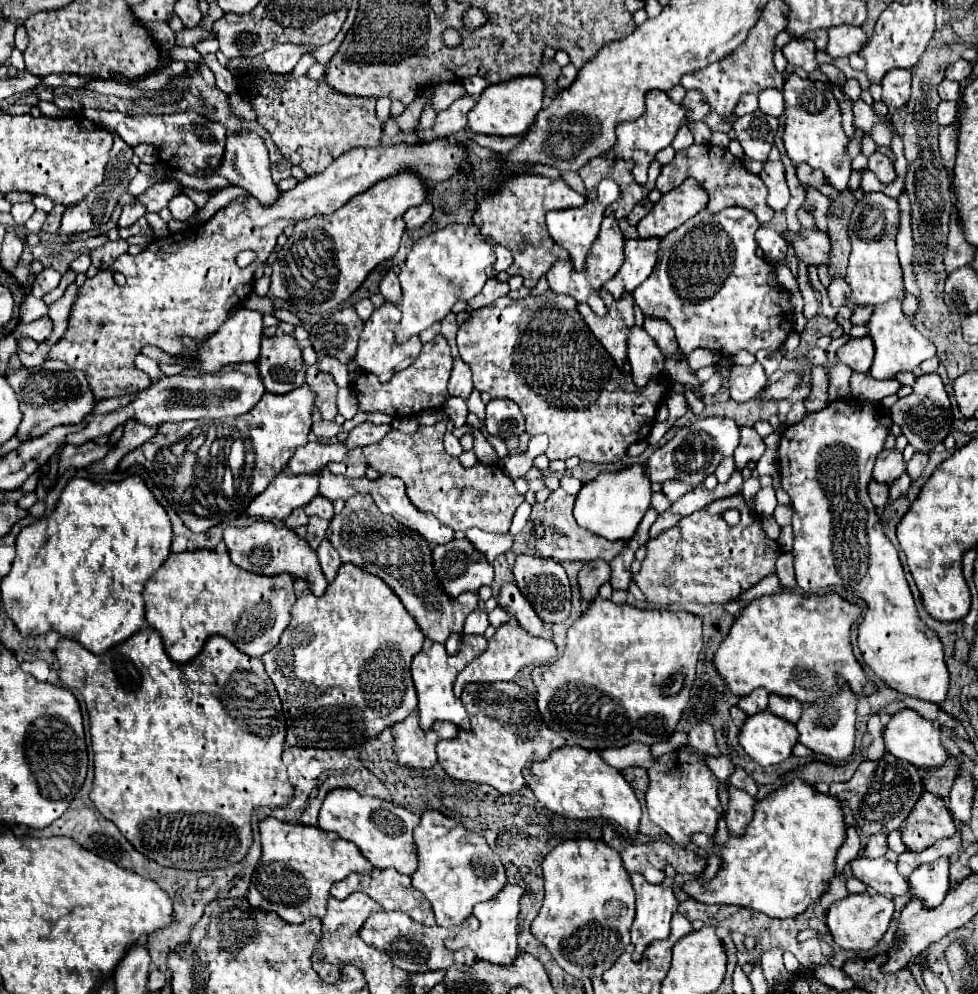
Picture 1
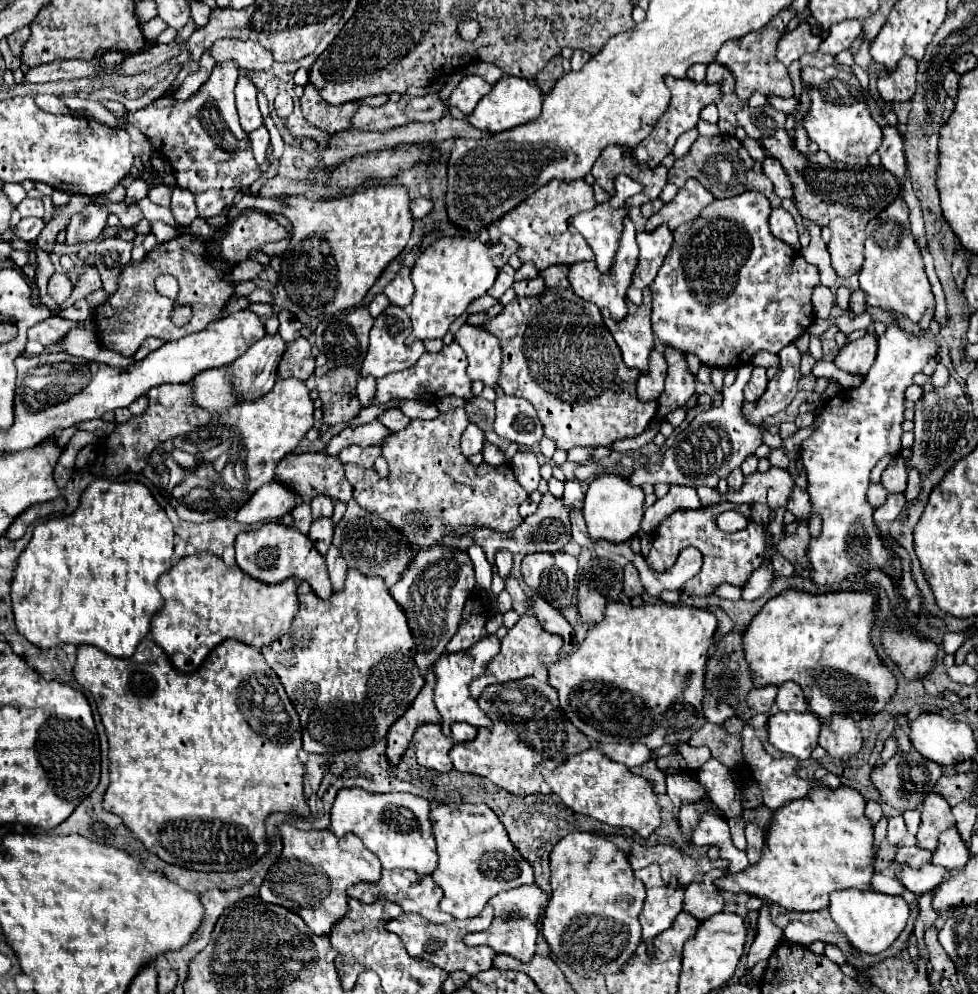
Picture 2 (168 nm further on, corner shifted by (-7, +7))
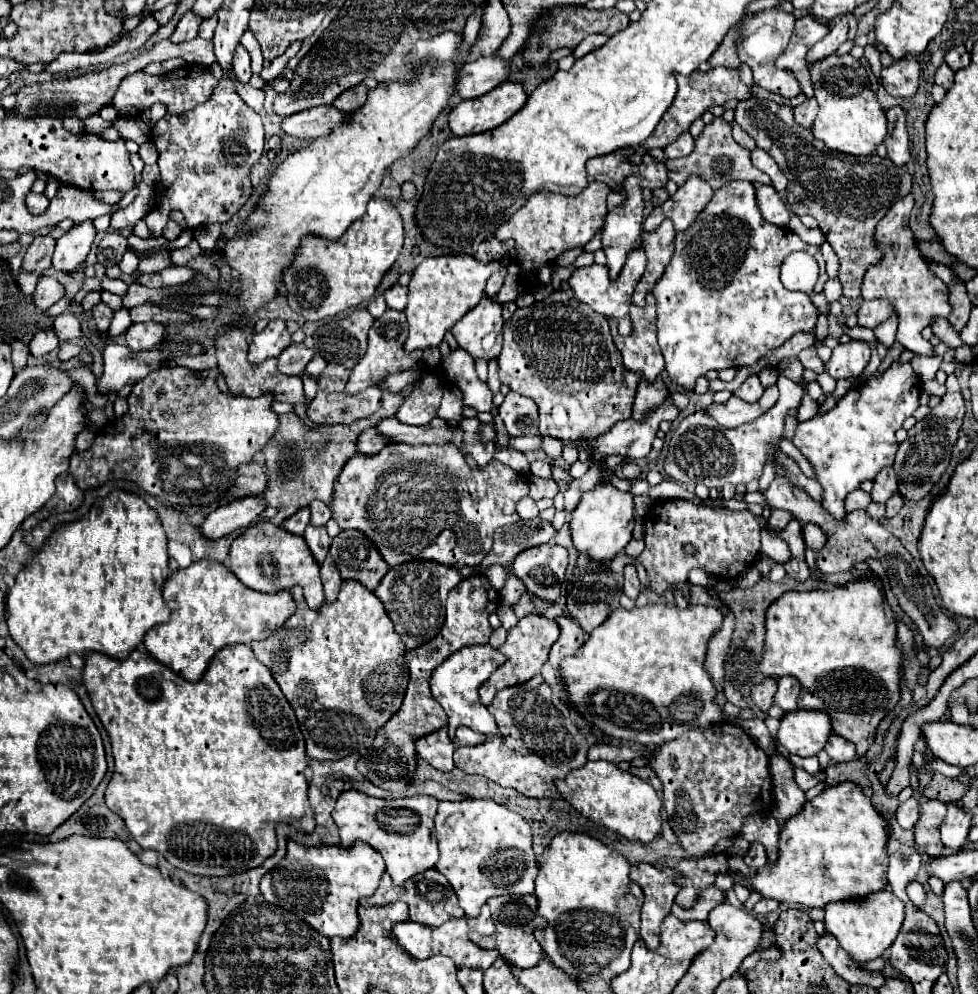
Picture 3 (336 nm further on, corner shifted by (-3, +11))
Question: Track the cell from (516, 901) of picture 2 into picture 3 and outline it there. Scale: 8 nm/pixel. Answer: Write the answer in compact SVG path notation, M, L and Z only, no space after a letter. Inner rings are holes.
M533 894L527 896L495 896L489 902L491 914L493 914L493 922L497 926L497 934L495 934L495 946L499 950L499 954L515 968L531 968L535 966L545 954L541 950L541 946L537 944L533 930L535 930L535 918L537 918L537 898Z

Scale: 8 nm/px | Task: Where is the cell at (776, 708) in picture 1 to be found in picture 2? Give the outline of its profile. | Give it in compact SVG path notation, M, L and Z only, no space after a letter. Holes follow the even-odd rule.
M785 682L779 686L775 708L781 712L807 712L807 702L803 696L803 690L795 682Z

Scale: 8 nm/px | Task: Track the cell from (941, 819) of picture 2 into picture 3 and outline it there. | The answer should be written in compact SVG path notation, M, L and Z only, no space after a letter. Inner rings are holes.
M927 800L921 804L921 818L915 826L915 844L921 852L931 858L939 858L945 852L945 846L939 838L939 826L947 814L947 808L939 800Z

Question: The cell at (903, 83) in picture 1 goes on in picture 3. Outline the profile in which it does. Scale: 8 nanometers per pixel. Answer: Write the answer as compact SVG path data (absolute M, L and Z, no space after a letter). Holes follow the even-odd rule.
M913 54L897 60L891 66L881 70L883 88L895 98L913 96L919 88L919 62Z

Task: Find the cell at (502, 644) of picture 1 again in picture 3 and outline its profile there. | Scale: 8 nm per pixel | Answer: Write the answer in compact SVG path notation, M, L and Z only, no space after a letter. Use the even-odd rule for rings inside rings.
M535 614L521 618L519 624L509 630L505 644L499 648L499 652L507 656L507 662L505 662L505 666L501 666L501 670L495 670L491 674L489 682L485 682L485 686L481 686L481 690L479 690L481 702L485 706L489 706L499 690L523 684L523 682L531 680L533 676L537 676L541 672L541 666L547 662L547 654L557 638L559 638L559 626L555 620L549 620L545 616L535 616Z

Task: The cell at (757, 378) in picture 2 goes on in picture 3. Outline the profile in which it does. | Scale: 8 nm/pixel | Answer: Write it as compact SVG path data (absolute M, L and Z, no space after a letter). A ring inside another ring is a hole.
M751 374L743 382L743 386L737 390L737 396L741 400L745 400L745 402L757 402L761 398L761 394L763 394L763 386L761 386L761 382L759 382L759 378L755 374Z

